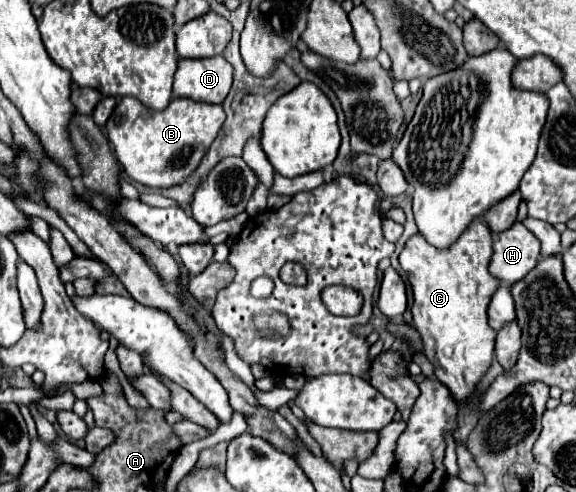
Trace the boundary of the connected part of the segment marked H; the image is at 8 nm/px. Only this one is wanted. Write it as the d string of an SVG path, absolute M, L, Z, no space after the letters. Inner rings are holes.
M514 223L494 237L490 273L502 283L514 285L536 267L538 255L538 239L522 223Z

